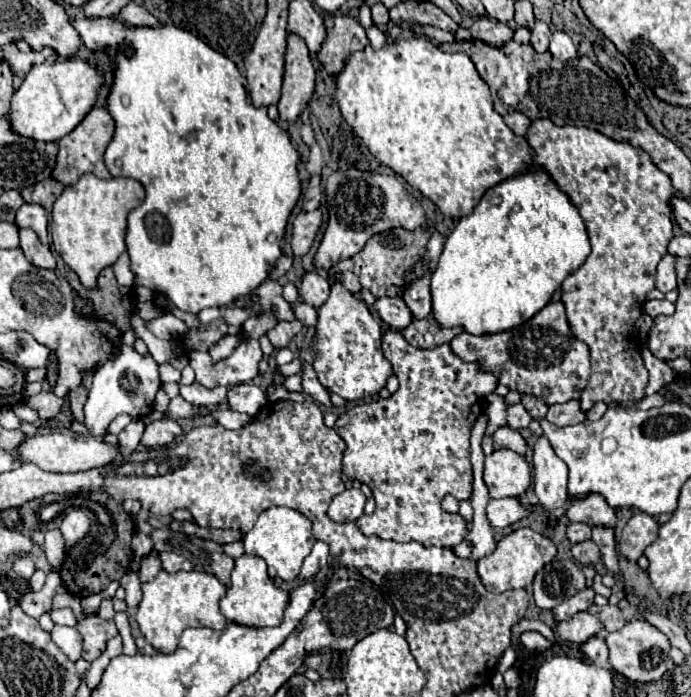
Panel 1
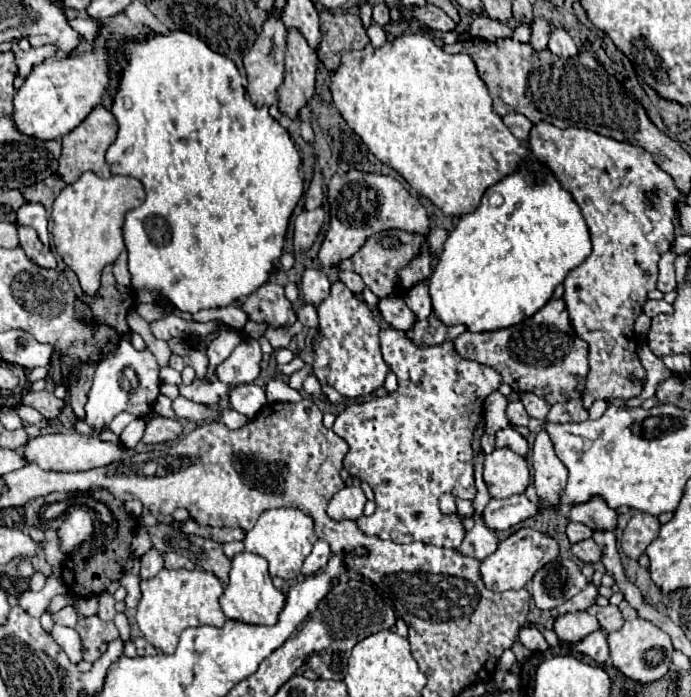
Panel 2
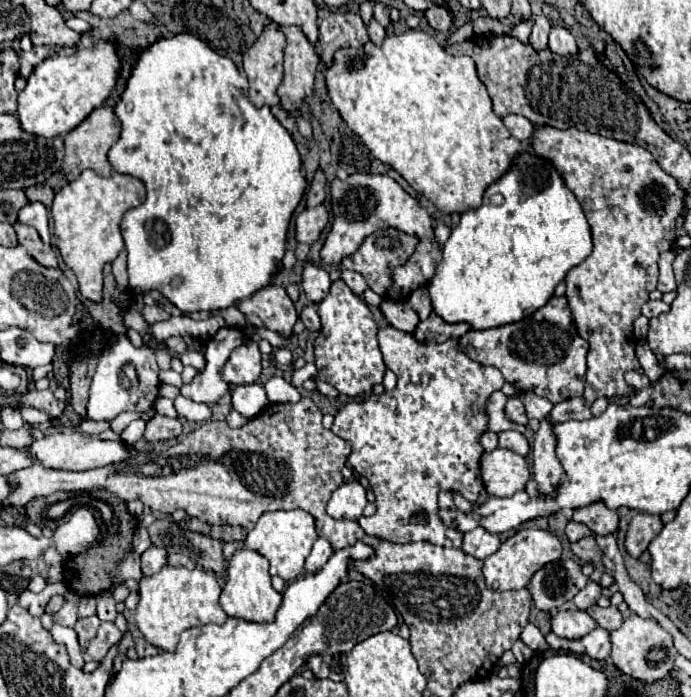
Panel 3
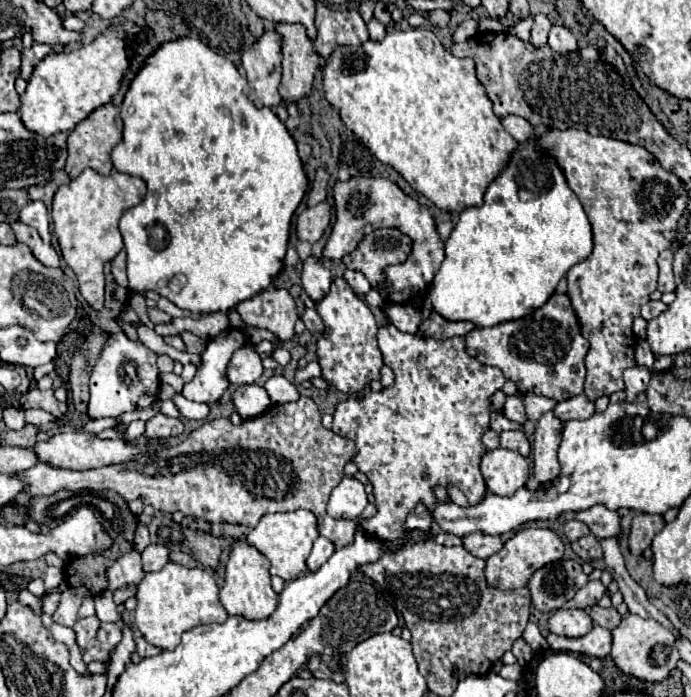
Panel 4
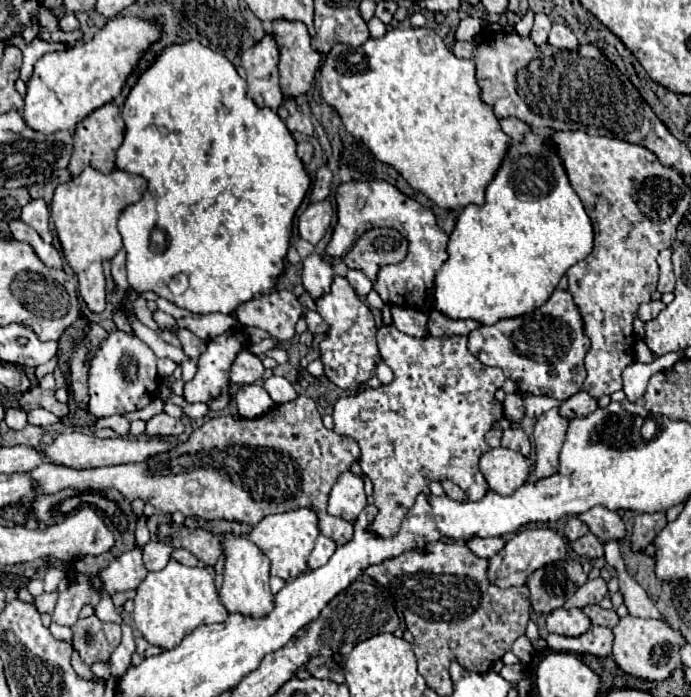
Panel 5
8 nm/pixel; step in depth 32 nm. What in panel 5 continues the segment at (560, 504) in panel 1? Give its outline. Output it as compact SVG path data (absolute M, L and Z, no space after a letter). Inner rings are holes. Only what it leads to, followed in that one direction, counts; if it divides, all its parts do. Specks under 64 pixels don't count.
M552 408L538 416L534 426L534 448L536 448L536 476L544 478L558 470L558 454L562 450L568 418Z

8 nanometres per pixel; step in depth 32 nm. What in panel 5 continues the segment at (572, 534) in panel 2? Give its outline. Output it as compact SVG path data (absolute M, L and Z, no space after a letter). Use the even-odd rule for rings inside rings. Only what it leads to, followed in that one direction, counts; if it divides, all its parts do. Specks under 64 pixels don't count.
M570 518L568 522L566 522L566 528L564 528L564 534L566 534L566 538L572 542L572 540L576 540L576 538L580 538L580 536L584 536L588 532L588 526L580 520L580 518Z

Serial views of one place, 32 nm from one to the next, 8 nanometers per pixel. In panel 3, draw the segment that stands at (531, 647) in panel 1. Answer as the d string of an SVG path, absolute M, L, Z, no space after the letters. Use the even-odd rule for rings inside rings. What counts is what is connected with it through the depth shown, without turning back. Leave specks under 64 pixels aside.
M528 623L524 628L520 639L534 652L544 652L549 649L544 635L540 632L539 628L532 623Z

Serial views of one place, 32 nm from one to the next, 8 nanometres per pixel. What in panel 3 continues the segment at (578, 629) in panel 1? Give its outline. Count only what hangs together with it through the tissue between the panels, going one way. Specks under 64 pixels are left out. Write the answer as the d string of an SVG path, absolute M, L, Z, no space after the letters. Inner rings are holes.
M560 610L550 620L552 632L560 638L582 638L596 628L596 622L584 610Z

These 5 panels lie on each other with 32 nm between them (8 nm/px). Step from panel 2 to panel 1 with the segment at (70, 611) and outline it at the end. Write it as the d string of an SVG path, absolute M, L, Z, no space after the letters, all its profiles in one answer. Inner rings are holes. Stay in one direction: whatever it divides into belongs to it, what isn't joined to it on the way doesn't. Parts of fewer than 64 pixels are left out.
M70 608L56 610L56 612L52 612L50 616L52 616L52 620L54 620L56 624L64 624L64 626L74 626L74 624L76 624L76 616L74 616L74 612L72 612Z

